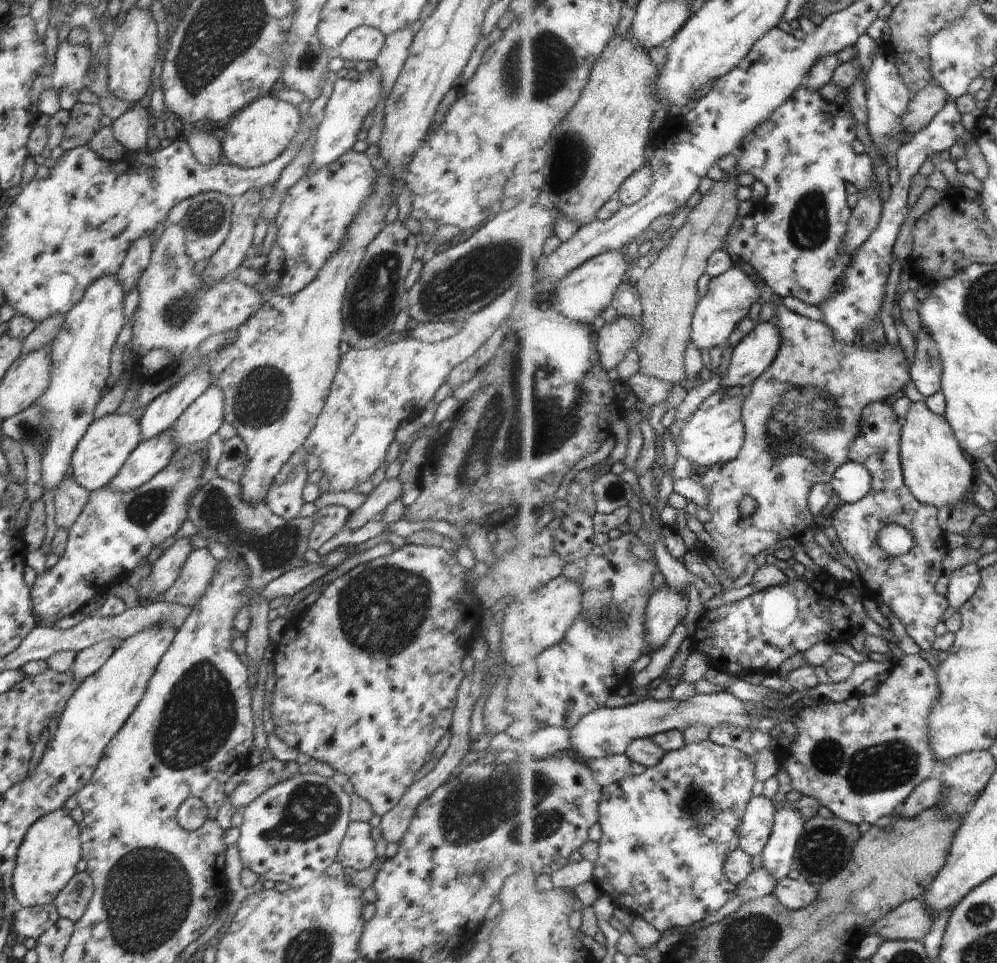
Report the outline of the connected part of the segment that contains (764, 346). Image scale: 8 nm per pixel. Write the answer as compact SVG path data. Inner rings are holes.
M776 321L760 323L733 352L722 386L726 389L742 388L748 384L753 386L771 369L781 349L782 334Z

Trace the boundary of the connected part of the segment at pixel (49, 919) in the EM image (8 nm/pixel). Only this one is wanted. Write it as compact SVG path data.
M36 906L36 908L24 908L15 914L14 930L20 938L34 938L38 940L59 920L56 908L52 906Z

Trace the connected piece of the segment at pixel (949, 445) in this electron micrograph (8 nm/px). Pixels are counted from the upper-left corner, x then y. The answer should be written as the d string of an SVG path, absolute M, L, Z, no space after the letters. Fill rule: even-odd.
M927 400L910 404L910 412L904 420L902 428L901 459L904 466L905 478L908 487L924 505L933 505L938 508L952 504L958 506L964 498L974 493L978 485L978 464L963 450L962 444L956 437L956 432L945 416L934 414L928 407Z

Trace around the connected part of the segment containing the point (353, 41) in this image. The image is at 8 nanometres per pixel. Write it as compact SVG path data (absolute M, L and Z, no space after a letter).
M370 27L352 30L338 46L335 54L343 60L351 60L359 64L378 58L385 42L385 36Z

